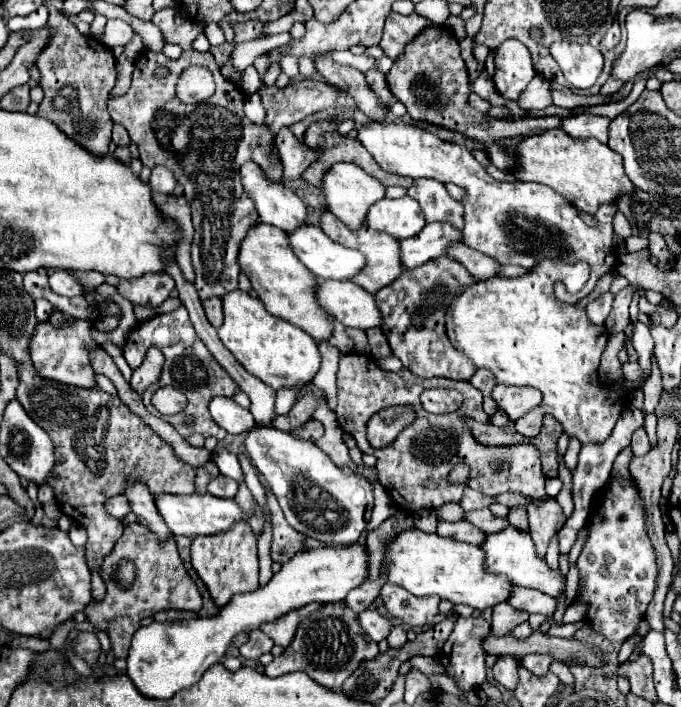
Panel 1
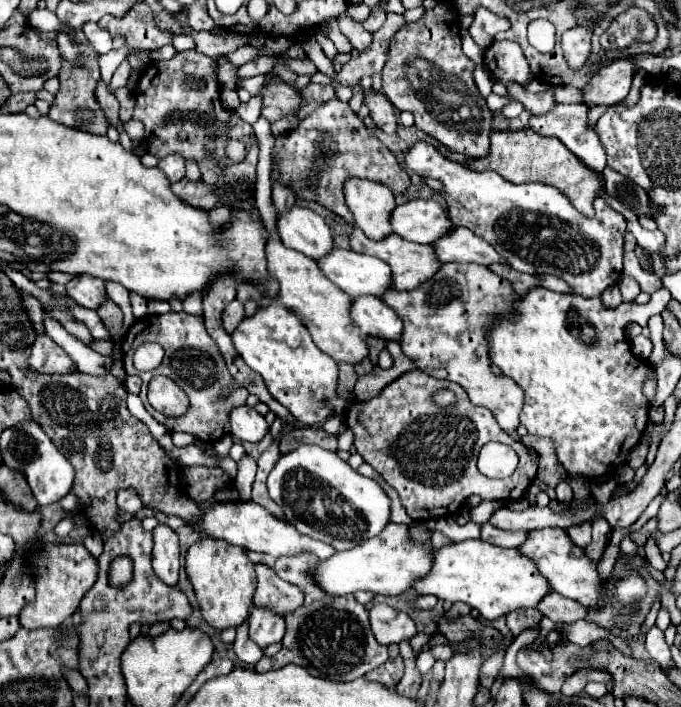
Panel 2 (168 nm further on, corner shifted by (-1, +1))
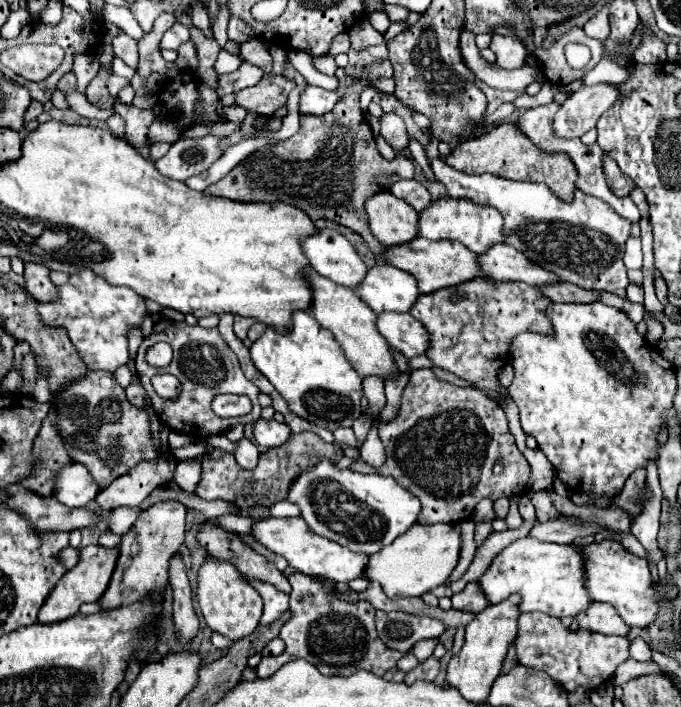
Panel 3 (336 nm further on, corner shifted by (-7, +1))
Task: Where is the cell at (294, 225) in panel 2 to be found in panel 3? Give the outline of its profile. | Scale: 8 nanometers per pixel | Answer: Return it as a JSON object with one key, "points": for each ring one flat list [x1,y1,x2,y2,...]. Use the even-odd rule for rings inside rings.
{"points":[[328,227,326,229,316,229,316,233,310,235,310,237,304,237,300,241,300,245,302,245,302,251,308,257,310,265,320,275,324,275,324,277,328,277,328,279,332,279,332,281,336,281,344,287,354,289,366,275,366,265,362,263,360,255,354,251,350,241,342,233,338,233,336,229,328,229]]}

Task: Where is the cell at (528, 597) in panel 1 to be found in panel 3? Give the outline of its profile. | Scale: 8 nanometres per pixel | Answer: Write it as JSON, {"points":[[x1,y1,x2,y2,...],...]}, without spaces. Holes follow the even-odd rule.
{"points":[[592,603,586,611,574,617,582,629,604,633,604,635,626,635,628,625,618,617,612,605,608,603]]}

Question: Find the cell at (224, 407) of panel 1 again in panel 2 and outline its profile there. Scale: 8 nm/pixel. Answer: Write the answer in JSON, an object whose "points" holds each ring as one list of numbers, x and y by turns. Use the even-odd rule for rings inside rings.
{"points":[[246,405,232,411,230,427,236,439,248,441,248,443,258,443,270,429,266,419,256,409,246,407]]}

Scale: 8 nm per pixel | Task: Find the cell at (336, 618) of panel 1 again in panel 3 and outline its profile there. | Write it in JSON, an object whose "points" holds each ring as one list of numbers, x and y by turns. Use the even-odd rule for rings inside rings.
{"points":[[300,571,288,575,292,585,290,593,290,619,280,629,280,637,286,643,286,649,278,657,262,657,256,673,264,679,278,671,284,663,294,659,306,659,322,675,342,675,348,677,356,671,370,671,374,675,384,675,388,669,396,667,396,661,402,657,400,651,388,649,374,625,376,609,368,601,348,603,340,599,340,591,328,579,312,579]]}

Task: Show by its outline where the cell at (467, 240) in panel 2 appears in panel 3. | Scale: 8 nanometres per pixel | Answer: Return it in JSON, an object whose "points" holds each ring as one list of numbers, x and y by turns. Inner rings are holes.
{"points":[[506,243,488,247,488,251,484,251,484,255,476,255,476,259,480,259,480,269,484,269,486,275,496,281,524,281,528,285,546,285,560,281,556,275,540,269]]}

